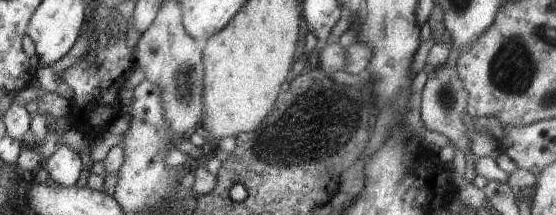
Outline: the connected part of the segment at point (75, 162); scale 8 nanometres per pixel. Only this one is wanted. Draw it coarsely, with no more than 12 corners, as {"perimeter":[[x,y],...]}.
{"perimeter":[[56,146],[44,167],[59,186],[74,186],[83,168],[69,146]]}

